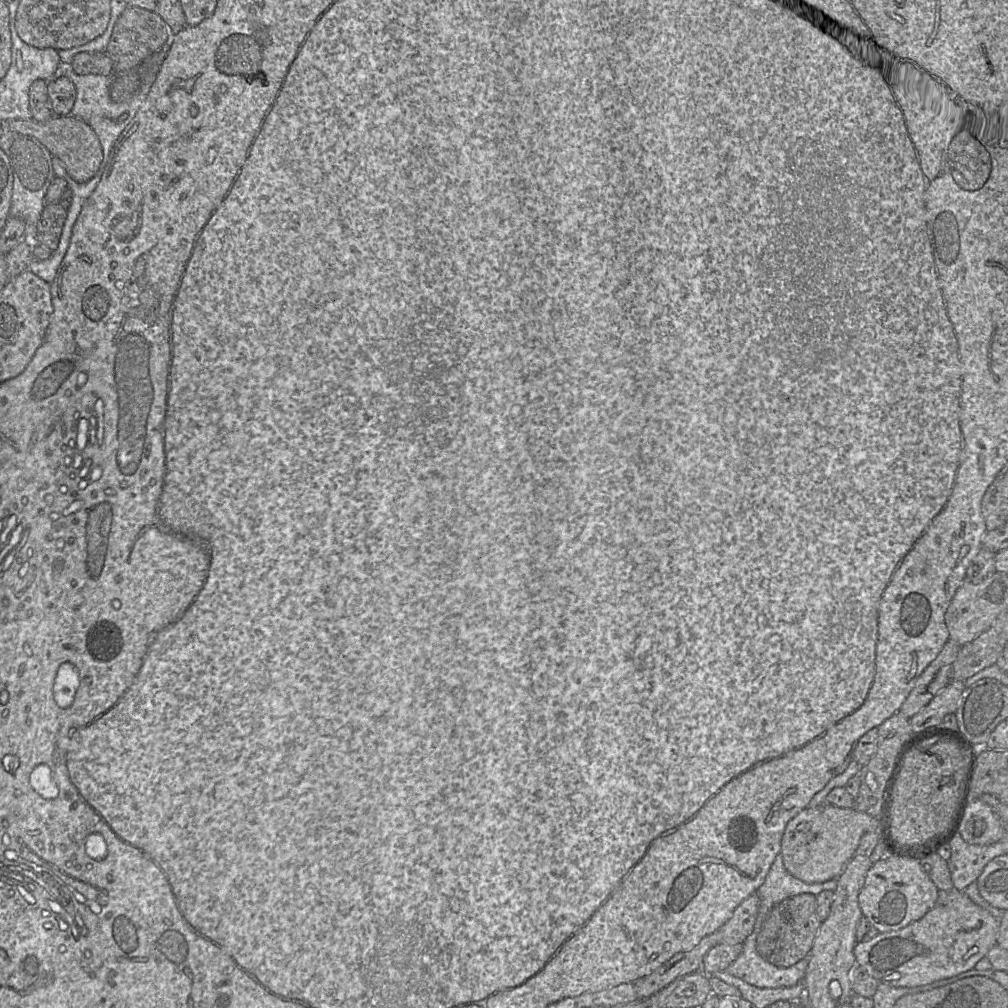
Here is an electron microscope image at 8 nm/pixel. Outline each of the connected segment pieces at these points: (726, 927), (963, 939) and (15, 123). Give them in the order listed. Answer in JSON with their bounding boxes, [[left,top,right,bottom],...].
[[718,893,759,944],[854,889,1000,987],[3,114,103,183]]

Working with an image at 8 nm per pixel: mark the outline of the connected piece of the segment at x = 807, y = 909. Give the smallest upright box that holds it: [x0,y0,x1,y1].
[756,893,821,967]

